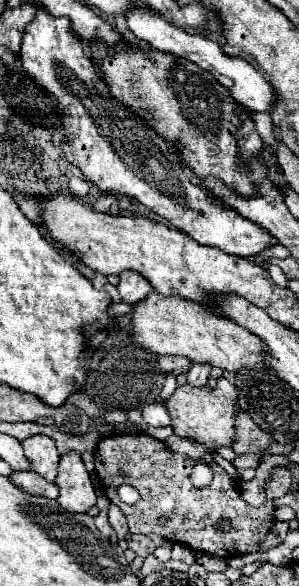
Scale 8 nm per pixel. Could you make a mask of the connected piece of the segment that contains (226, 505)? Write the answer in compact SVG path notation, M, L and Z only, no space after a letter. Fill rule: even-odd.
M146 433L106 437L98 443L98 449L94 453L96 473L102 481L104 493L126 515L130 533L162 535L168 541L186 543L194 551L206 551L224 559L258 551L258 543L270 531L274 505L246 505L240 497L238 485L234 487L226 471L212 459L212 453L204 453L200 461L206 461L214 467L214 481L204 489L196 489L190 483L190 471L196 465L196 459L170 451L162 441ZM122 483L128 483L140 491L140 501L136 505L126 505L120 501L116 487ZM222 517L232 521L232 529L226 535L214 531L214 525Z

